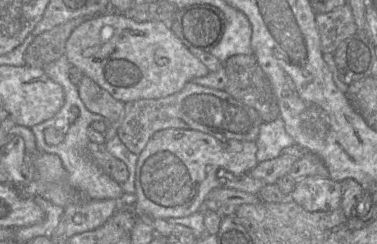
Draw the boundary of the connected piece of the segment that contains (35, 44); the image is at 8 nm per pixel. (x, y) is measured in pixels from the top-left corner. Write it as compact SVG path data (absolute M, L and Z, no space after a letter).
M82 16L36 36L24 54L25 65L43 69L65 55L66 42L75 28L93 16Z

